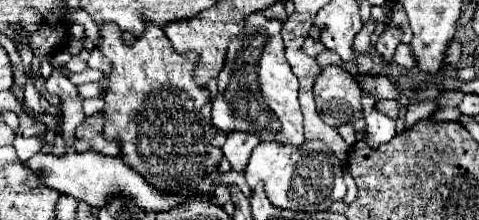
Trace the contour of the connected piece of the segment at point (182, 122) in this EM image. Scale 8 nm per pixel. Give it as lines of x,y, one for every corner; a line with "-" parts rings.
102,24
98,48
114,66
108,76
110,86
104,94
104,136
120,140
122,160
164,192
182,188
200,194
210,192
212,184
204,174
206,170
216,170
224,154
210,144
216,128
210,128
202,116
202,106
210,102
210,92
206,86
194,82
192,70
198,56
194,52
174,52
164,30
154,28
154,24
146,24
144,36
132,44
122,40
120,28

